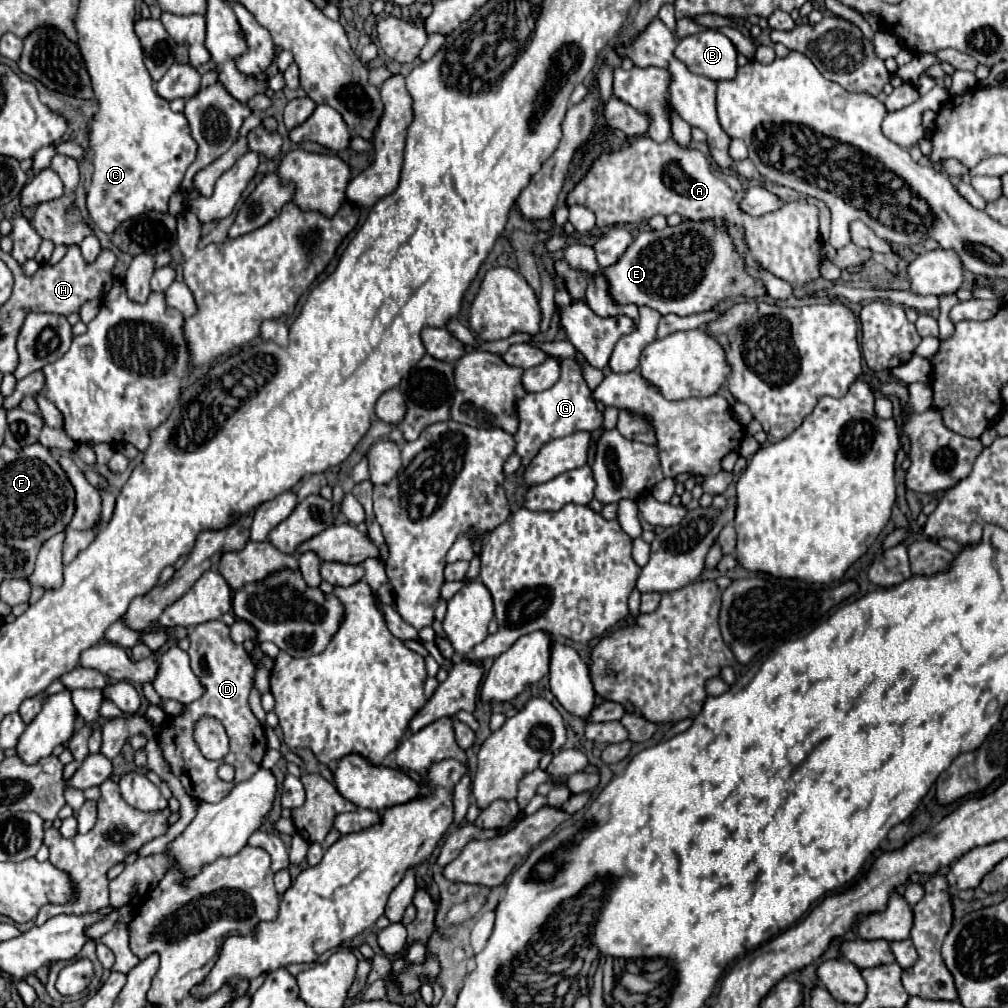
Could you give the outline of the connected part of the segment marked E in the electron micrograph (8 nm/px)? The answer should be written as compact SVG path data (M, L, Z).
M684 220L678 226L666 226L662 232L650 230L642 232L624 252L624 256L610 268L602 270L608 278L610 284L610 294L618 304L636 304L636 306L650 306L658 310L662 316L664 314L678 314L678 316L688 316L688 314L700 314L708 312L714 304L726 298L734 296L748 296L748 298L758 298L764 296L764 288L760 282L750 278L744 272L744 262L734 250L732 238L722 232L720 228L714 226L712 220L702 220L702 222L692 222Z

